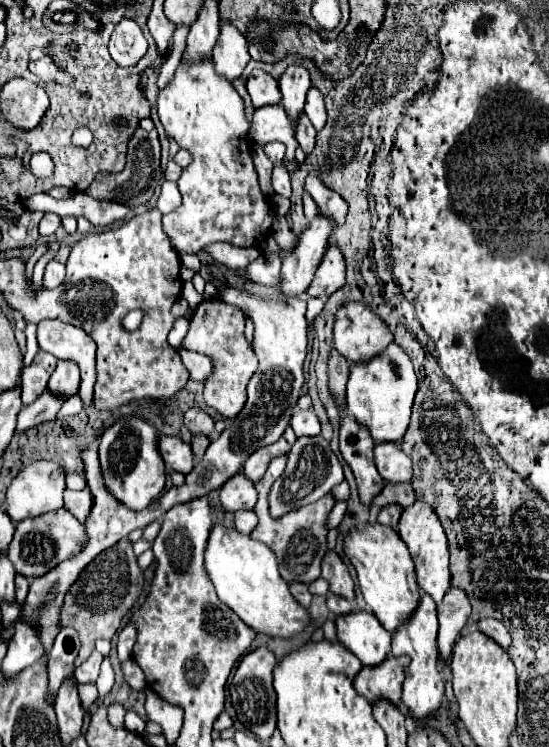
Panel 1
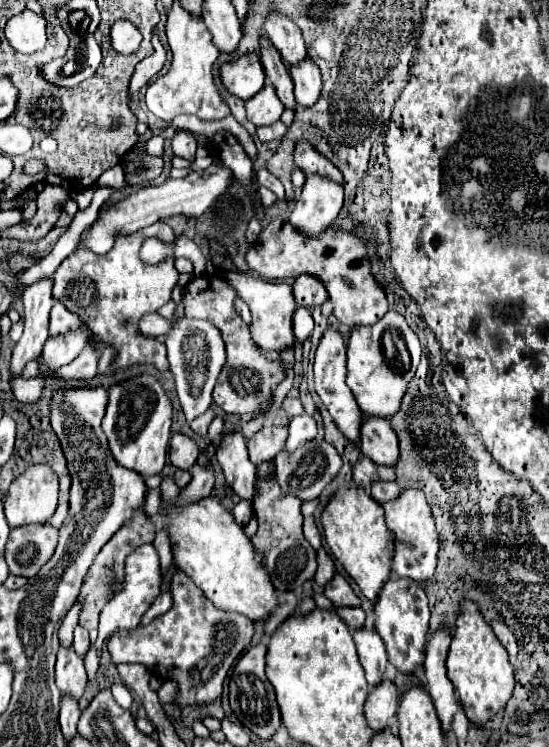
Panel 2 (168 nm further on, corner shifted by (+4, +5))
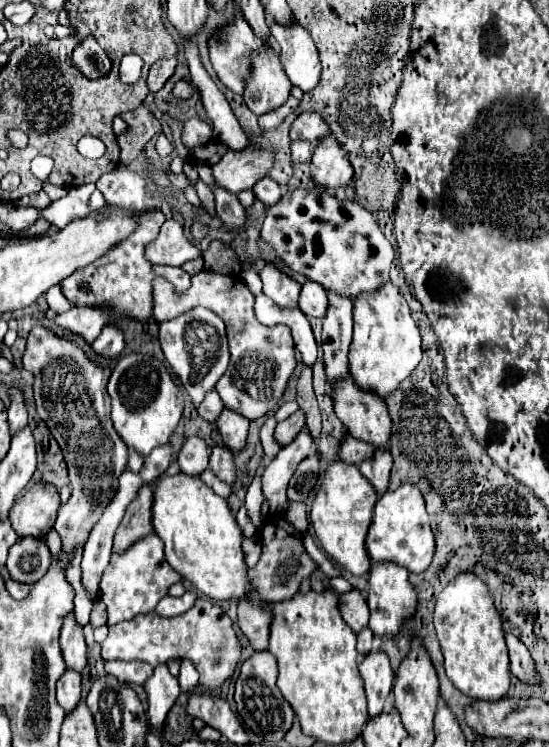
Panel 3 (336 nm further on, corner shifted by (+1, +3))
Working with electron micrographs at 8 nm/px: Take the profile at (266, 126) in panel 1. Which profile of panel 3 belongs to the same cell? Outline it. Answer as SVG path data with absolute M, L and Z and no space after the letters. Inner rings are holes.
M265 41L257 57L251 61L251 73L245 79L243 99L255 115L263 115L281 107L289 97L291 83L281 67L281 59L273 47L273 41Z

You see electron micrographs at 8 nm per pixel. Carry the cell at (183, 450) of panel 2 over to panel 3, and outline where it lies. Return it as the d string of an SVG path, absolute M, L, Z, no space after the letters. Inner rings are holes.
M187 437L177 455L181 471L187 475L201 475L209 463L209 447L199 437Z

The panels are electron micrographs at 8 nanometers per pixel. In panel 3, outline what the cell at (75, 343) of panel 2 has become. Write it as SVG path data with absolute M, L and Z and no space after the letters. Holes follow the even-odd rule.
M71 305L71 309L65 311L65 315L57 315L55 319L59 327L79 333L89 343L93 343L93 339L101 333L107 321L109 315L105 315L105 311L97 311L97 307L77 307L77 305Z

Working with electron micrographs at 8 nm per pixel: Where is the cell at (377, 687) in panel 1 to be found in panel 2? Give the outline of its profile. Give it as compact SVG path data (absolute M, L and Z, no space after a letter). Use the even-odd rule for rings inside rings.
M382 679L382 685L376 685L366 697L366 721L374 731L382 731L390 725L390 719L396 715L396 709L396 685L388 679Z

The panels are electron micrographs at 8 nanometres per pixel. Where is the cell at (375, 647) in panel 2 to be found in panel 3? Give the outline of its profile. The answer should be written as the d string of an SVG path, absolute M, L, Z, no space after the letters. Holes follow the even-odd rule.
M385 653L363 657L363 661L359 665L359 673L361 673L365 695L367 695L369 719L375 719L383 711L383 705L393 687L395 675L391 671L391 665L389 665L389 659Z

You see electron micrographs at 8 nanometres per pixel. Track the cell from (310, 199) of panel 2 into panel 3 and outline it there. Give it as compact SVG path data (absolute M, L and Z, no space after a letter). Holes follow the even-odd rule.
M331 133L315 143L311 173L315 183L327 191L345 187L353 177L353 167L347 159L347 151L341 147L341 143L337 143L337 139L333 139Z

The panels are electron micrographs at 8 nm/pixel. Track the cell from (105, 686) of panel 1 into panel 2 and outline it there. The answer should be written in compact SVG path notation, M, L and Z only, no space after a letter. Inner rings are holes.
M146 543L140 545L138 549L134 549L128 559L126 559L126 583L124 589L120 593L116 593L104 607L102 615L100 615L100 625L98 625L98 639L96 639L96 651L98 655L102 655L102 647L106 643L106 639L110 637L110 633L114 633L116 629L128 629L128 627L136 627L140 623L140 617L144 615L144 611L152 605L154 597L160 593L160 561L158 561L158 551L154 549L154 545Z

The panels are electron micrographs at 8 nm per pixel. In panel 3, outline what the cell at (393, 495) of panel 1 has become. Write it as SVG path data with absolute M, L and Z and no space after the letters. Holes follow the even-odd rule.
M349 433L339 441L339 459L351 465L359 465L361 461L369 459L373 455L375 447L369 447L369 443L361 439L353 439Z

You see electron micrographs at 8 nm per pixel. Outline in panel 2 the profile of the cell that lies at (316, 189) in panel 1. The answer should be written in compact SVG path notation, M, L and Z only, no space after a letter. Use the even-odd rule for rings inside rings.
M300 141L296 145L294 163L306 175L322 173L322 177L330 177L332 181L338 181L338 185L342 185L342 173L328 159L324 159L318 151L314 151L306 141Z

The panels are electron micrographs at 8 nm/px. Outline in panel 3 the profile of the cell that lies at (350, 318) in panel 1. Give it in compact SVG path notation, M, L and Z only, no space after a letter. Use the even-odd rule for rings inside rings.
M323 187L287 191L279 203L269 207L261 237L293 271L349 299L355 299L361 291L375 291L389 281L389 265L395 253L375 217L363 205L349 199L339 201Z

